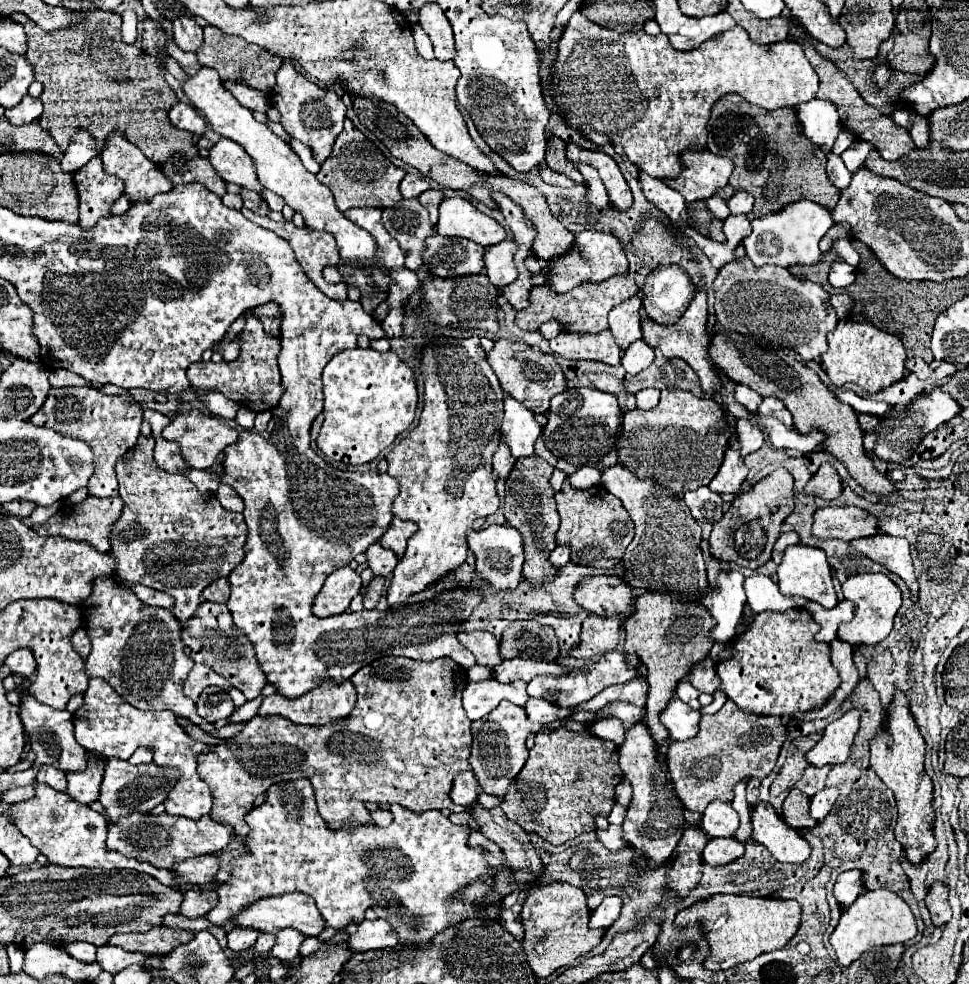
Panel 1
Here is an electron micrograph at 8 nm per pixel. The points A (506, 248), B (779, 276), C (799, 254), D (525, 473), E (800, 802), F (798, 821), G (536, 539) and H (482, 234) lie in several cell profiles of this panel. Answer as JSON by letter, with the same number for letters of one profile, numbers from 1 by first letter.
{"A":1,"B":2,"C":3,"D":4,"E":5,"F":5,"G":4,"H":6}

